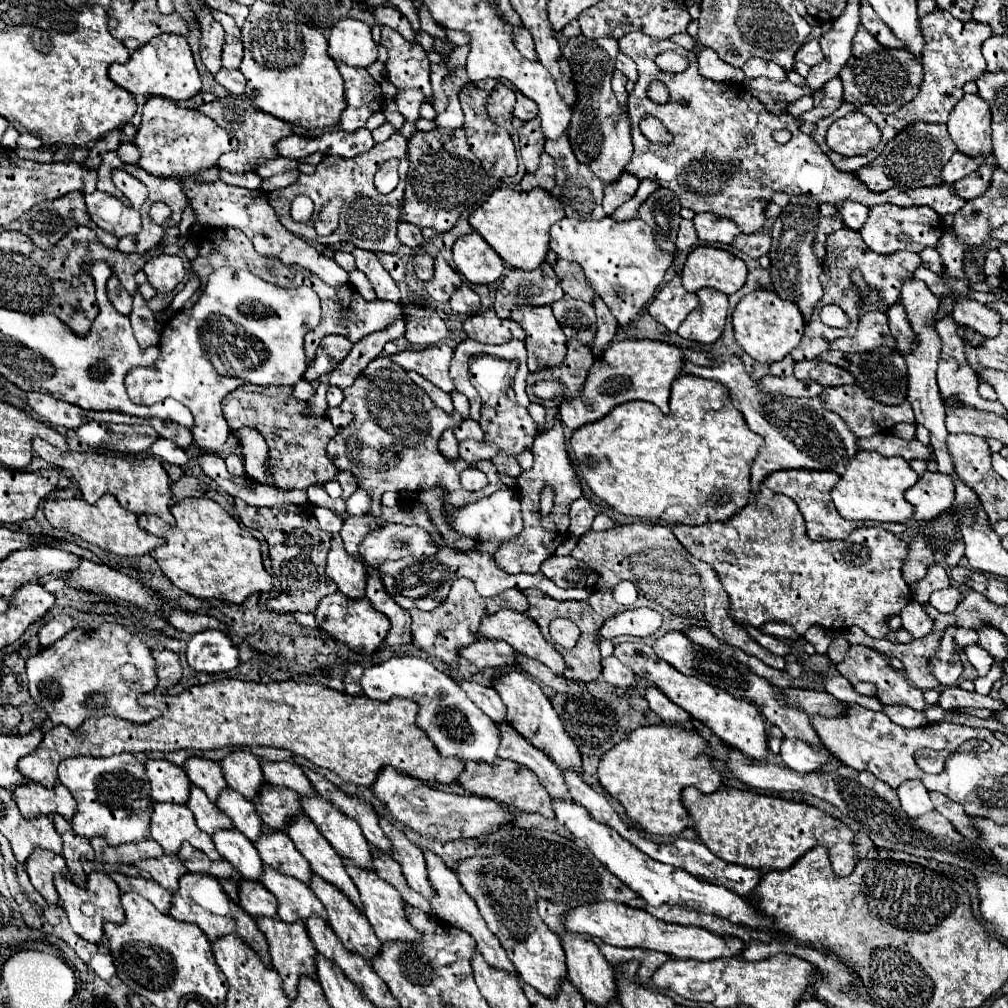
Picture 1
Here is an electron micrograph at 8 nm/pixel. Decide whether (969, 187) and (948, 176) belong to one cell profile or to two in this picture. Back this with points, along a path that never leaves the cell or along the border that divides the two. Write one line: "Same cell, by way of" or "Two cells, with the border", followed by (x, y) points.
Two cells, with the border (952, 185), (955, 184), (957, 181), (964, 179), (965, 177), (967, 177), (967, 175), (973, 173), (973, 171), (979, 169), (981, 165), (996, 165)

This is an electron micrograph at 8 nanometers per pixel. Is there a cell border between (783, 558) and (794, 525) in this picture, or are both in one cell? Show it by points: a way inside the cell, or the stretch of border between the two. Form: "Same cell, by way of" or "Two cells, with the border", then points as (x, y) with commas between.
Same cell, by way of (778, 542)

